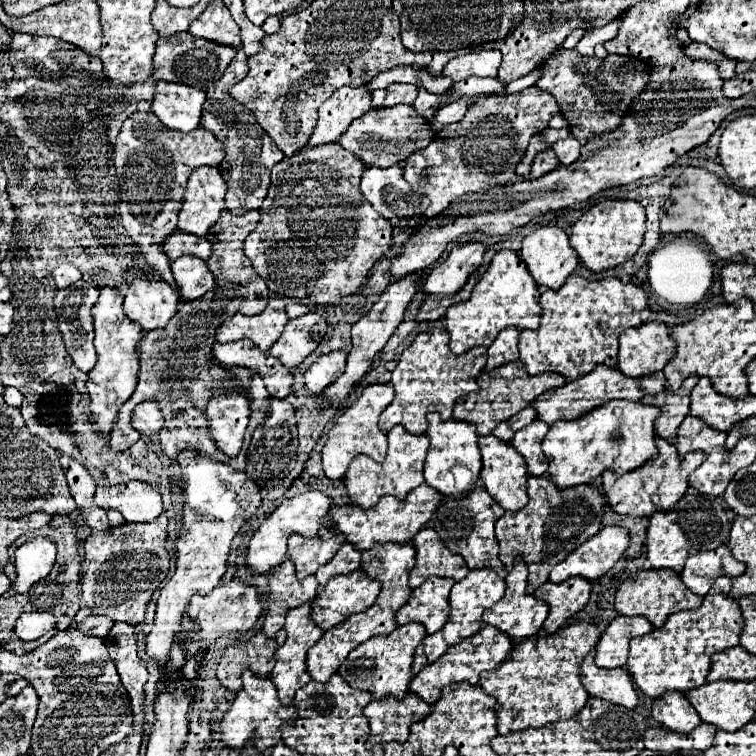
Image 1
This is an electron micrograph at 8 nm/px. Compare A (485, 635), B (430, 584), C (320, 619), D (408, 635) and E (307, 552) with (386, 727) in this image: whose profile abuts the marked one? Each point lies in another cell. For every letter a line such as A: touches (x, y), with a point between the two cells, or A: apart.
A: touches (420, 698)
B: apart
C: apart
D: touches (389, 695)
E: apart

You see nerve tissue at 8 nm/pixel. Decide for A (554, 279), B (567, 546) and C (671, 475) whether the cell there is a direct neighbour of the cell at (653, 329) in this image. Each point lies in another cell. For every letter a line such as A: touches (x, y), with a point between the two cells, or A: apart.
A: apart
B: apart
C: apart

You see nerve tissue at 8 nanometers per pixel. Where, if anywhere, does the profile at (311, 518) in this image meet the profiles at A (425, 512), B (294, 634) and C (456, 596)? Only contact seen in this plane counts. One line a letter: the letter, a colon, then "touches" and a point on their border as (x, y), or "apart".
A: touches (322, 518)
B: apart
C: apart

